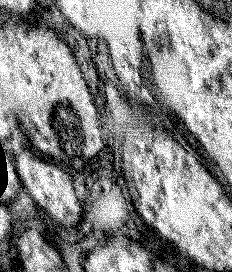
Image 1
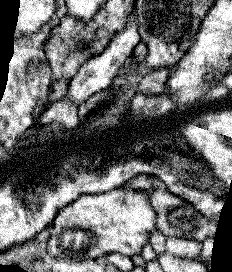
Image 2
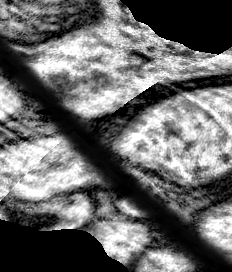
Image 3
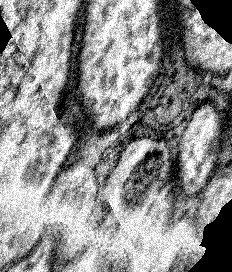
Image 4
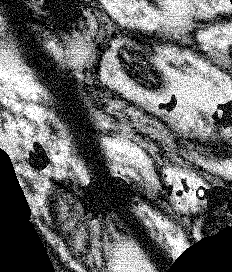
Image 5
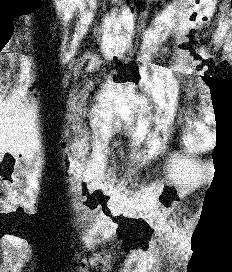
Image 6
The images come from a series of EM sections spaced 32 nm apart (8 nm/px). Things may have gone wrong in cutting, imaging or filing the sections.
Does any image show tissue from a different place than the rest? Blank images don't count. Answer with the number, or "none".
2

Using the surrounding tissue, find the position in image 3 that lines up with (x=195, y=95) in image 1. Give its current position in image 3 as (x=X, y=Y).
(x=136, y=80)

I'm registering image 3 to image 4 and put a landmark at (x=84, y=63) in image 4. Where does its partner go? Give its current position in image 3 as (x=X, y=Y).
(x=187, y=97)

